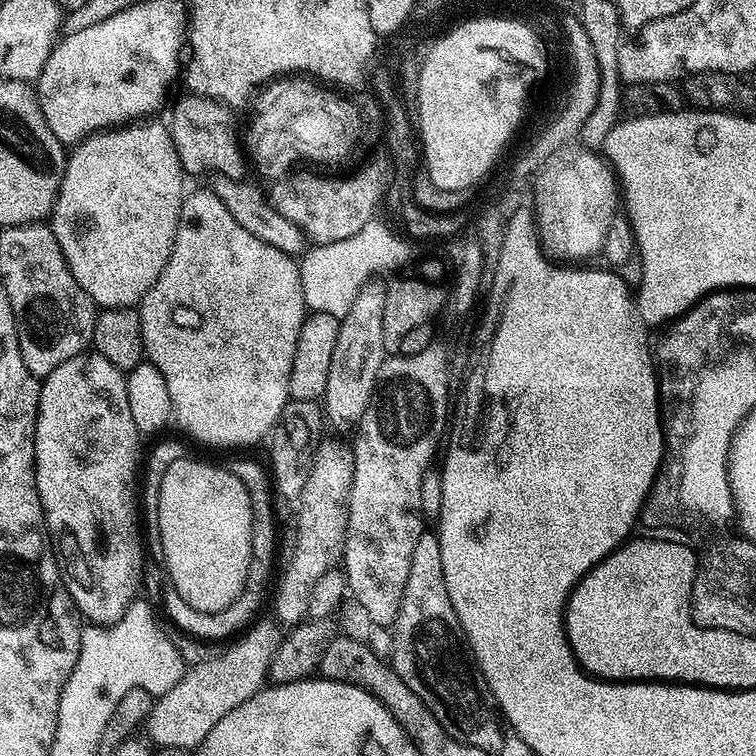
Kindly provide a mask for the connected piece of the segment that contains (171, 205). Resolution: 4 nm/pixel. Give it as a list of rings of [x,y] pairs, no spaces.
[[[144,118],[139,122],[129,122],[123,126],[97,132],[95,136],[89,136],[87,140],[81,140],[79,144],[75,145],[67,153],[64,177],[60,182],[56,202],[52,205],[50,227],[62,254],[66,258],[68,268],[74,274],[78,286],[82,286],[82,290],[86,290],[88,297],[101,309],[131,308],[139,305],[142,297],[150,290],[150,286],[154,286],[158,274],[162,274],[162,270],[174,250],[174,238],[178,230],[182,202],[186,195],[186,187],[184,188],[186,173],[184,167],[180,164],[178,150],[172,141],[169,125],[167,123],[159,124],[158,121],[152,119],[156,118]]]

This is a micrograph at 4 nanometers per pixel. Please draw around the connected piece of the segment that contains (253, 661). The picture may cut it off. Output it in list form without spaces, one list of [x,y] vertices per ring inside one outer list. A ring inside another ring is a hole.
[[[259,619],[220,657],[210,656],[201,663],[191,665],[175,686],[153,703],[148,719],[148,736],[157,747],[189,750],[199,747],[226,714],[265,687],[274,651],[270,644],[269,626],[268,621]]]

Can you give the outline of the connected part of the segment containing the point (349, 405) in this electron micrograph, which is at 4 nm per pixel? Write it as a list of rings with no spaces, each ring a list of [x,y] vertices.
[[[369,283],[358,294],[348,313],[340,321],[338,342],[334,345],[334,359],[330,362],[330,379],[322,401],[324,415],[336,424],[359,425],[376,391],[376,379],[384,365],[386,353],[382,342],[382,306],[384,288]]]

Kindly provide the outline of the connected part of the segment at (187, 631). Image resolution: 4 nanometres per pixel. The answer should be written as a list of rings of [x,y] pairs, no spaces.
[[[236,460],[230,464],[230,470],[246,486],[250,506],[252,507],[252,561],[248,564],[248,573],[244,579],[244,589],[226,606],[217,612],[194,610],[178,594],[178,590],[170,582],[165,583],[160,596],[164,599],[164,612],[180,627],[179,631],[185,636],[195,636],[205,642],[224,640],[227,636],[235,637],[243,633],[257,619],[256,611],[264,604],[264,587],[268,584],[268,575],[272,572],[272,559],[276,556],[276,512],[272,509],[274,497],[274,481],[269,469],[264,468],[256,460]]]

